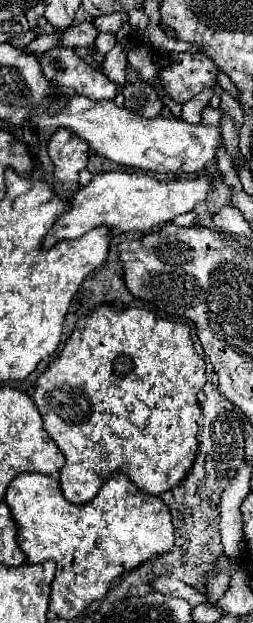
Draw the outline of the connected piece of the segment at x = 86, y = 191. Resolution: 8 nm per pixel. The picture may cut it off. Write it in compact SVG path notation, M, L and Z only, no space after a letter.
M102 172L96 174L88 186L82 186L74 198L72 208L62 214L44 238L44 248L54 246L60 240L74 240L84 236L96 226L112 226L116 232L148 230L164 222L186 214L204 202L212 192L214 178L200 174L198 178L176 178L176 180L156 180L142 174L130 172Z

